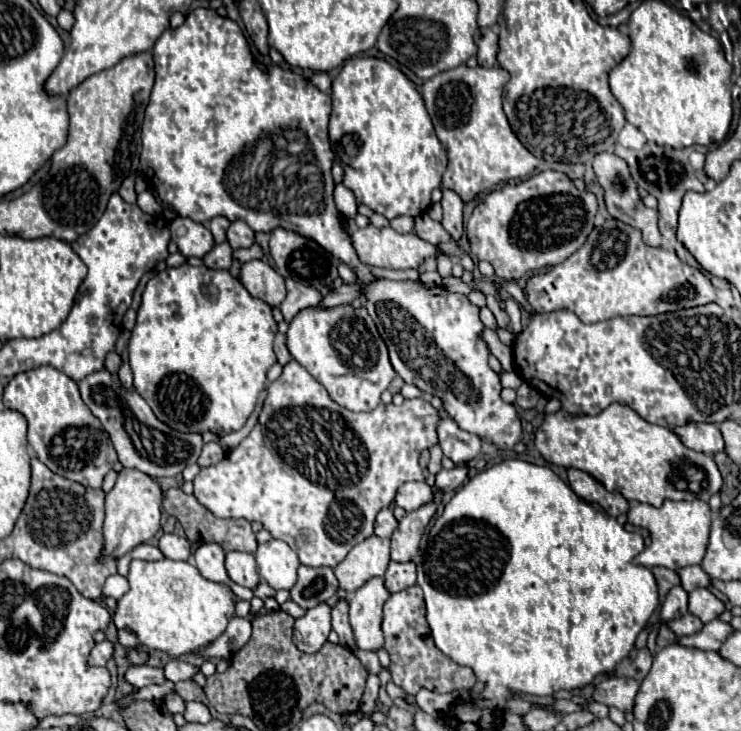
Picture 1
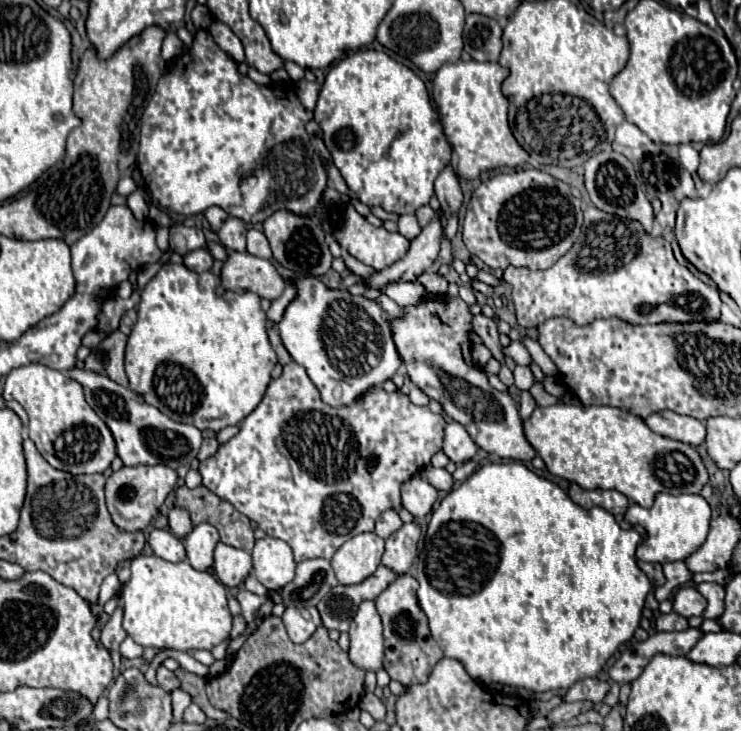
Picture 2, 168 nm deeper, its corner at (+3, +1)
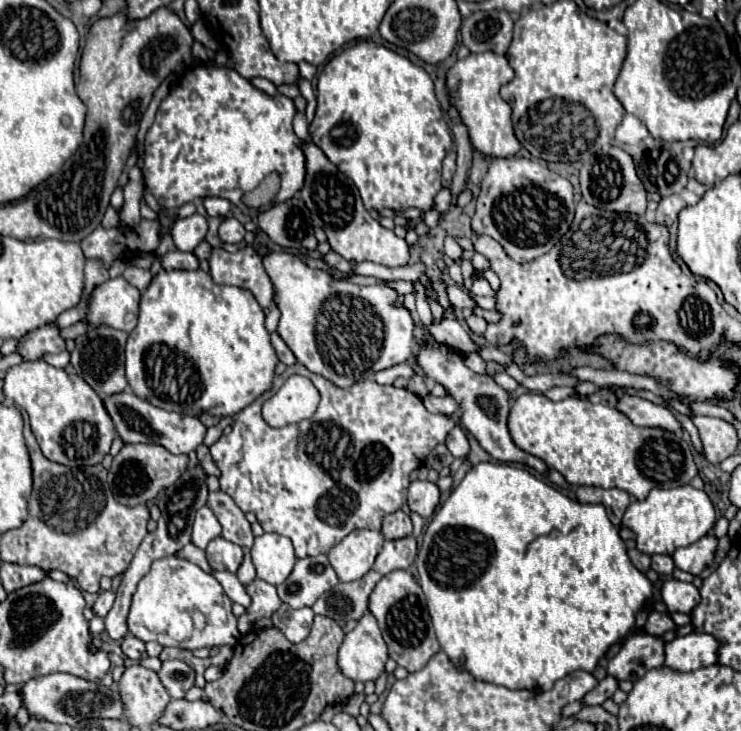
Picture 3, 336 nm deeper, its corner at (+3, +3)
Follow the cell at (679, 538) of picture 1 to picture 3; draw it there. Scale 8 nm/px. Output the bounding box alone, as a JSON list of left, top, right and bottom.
[621,484,715,556]

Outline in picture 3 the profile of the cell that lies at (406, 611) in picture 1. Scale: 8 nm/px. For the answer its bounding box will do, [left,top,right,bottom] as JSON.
[369,570,439,672]

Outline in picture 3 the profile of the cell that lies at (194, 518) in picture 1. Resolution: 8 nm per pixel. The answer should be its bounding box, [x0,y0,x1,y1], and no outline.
[207,492,253,548]

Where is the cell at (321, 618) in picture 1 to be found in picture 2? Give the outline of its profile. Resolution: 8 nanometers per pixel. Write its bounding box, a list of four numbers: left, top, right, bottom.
[283,606,321,644]

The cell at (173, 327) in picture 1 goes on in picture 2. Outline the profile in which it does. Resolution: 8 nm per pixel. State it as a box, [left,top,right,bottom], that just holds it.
[125,262,277,432]

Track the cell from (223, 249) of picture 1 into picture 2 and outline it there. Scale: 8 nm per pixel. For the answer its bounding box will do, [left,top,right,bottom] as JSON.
[183,248,213,272]

